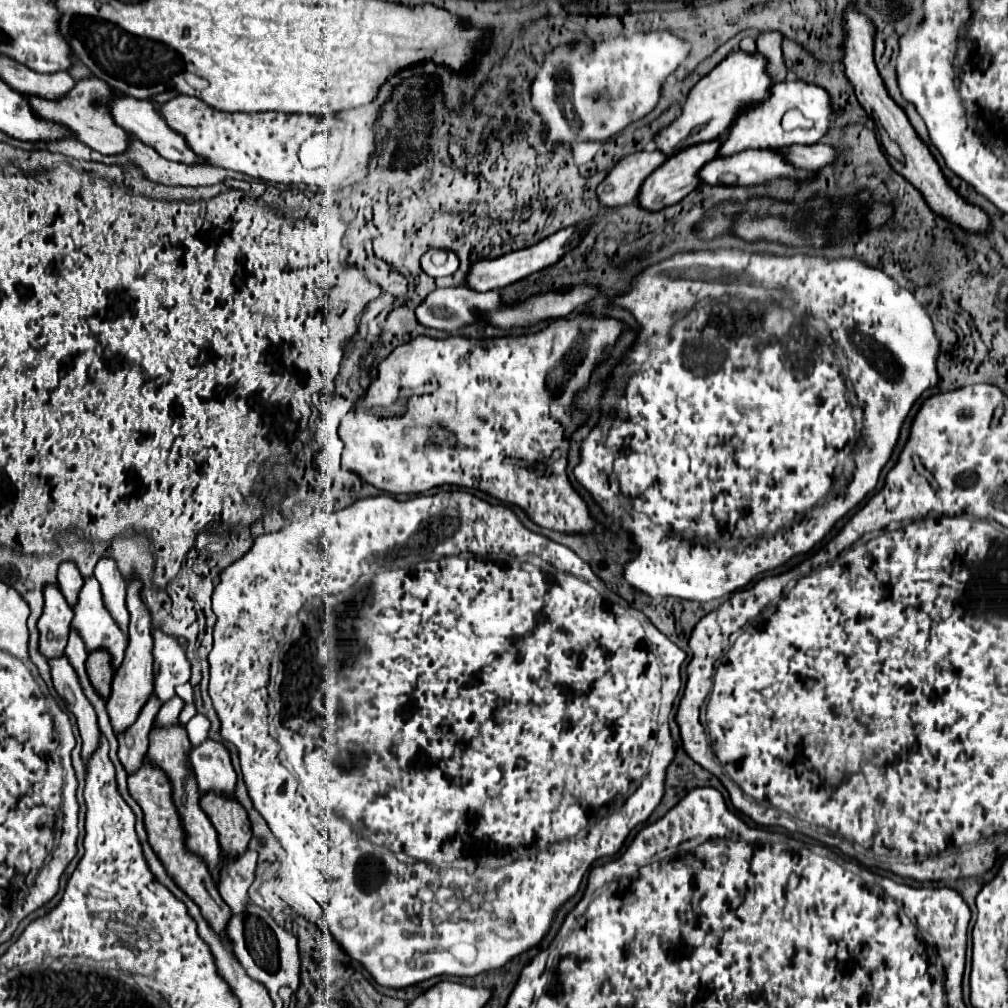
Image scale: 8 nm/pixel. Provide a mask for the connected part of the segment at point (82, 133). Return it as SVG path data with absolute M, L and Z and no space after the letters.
M90 76L90 78L76 82L72 92L58 102L50 102L50 100L44 100L38 96L30 96L28 100L30 100L30 106L34 108L34 112L38 112L42 118L66 124L70 130L74 130L76 140L88 144L90 148L94 148L100 154L116 156L116 154L124 154L128 150L132 136L122 126L116 126L116 122L110 114L112 98L114 98L114 90L110 86L106 86L106 82L98 80L96 76Z

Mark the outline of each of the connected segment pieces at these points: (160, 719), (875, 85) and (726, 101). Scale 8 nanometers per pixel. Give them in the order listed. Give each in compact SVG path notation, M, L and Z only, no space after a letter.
M174 696L174 698L168 700L168 702L164 702L162 708L160 708L160 712L158 712L158 716L156 716L156 724L158 724L158 726L178 724L178 714L180 714L182 706L184 706L184 702L182 702L182 698L178 698L178 696Z
M848 10L848 12L846 12L846 42L844 42L844 52L846 52L846 54L844 54L846 78L854 84L854 88L856 88L856 98L858 98L858 102L862 104L862 108L866 110L866 114L872 118L872 122L874 122L874 126L876 126L876 132L878 132L878 134L884 132L890 140L894 140L894 142L900 146L900 150L902 150L902 154L904 154L904 162L898 162L896 158L888 156L890 166L892 166L898 174L902 174L908 182L912 182L914 186L918 186L918 190L920 190L922 196L926 198L928 206L930 206L936 214L948 218L950 222L954 222L954 224L958 224L958 226L970 230L970 232L988 230L988 228L990 228L988 216L986 216L980 208L968 204L964 198L960 198L960 196L950 188L950 184L946 182L946 178L942 178L942 172L940 172L940 168L938 168L934 156L930 154L928 144L918 138L918 134L916 134L916 130L910 126L910 122L908 122L904 110L888 96L888 90L886 90L886 86L884 86L884 82L882 82L882 78L880 78L880 74L878 74L878 70L876 70L876 64L874 64L874 58L872 58L872 48L874 48L874 26L872 26L872 22L870 22L864 14L858 14L856 10Z
M738 50L736 54L730 54L688 92L680 116L676 116L670 126L662 128L654 136L656 148L662 154L672 156L688 146L720 138L722 134L726 134L728 126L732 124L732 120L736 118L736 114L742 108L768 98L770 86L772 86L772 80L766 74L766 58L764 56L760 56L760 54L750 56L742 50Z

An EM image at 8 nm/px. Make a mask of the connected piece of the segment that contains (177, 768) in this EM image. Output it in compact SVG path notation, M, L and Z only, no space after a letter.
M174 726L174 730L152 730L150 732L150 748L148 748L148 756L150 760L154 760L154 764L158 764L170 778L172 782L172 788L174 788L174 802L176 802L176 808L180 812L180 818L182 818L182 824L184 824L184 830L188 834L186 838L186 846L202 856L210 868L212 874L216 874L218 866L220 866L220 842L218 842L218 834L212 826L212 822L208 820L208 816L204 814L204 810L200 808L198 800L200 800L200 792L198 792L198 784L196 784L196 778L194 778L194 772L190 770L190 766L186 766L186 754L192 750L192 744L188 740L188 734L186 734L186 728L184 726Z

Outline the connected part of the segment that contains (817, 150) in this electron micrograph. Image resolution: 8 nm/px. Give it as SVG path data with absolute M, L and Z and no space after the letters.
M816 142L810 146L790 146L790 150L776 150L786 162L794 162L794 166L802 166L806 170L818 170L836 160L836 150L824 142Z

